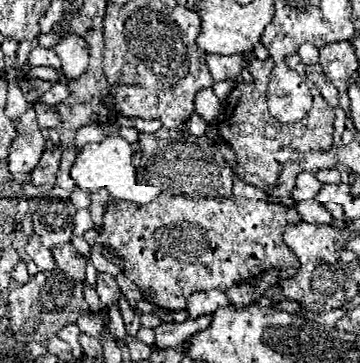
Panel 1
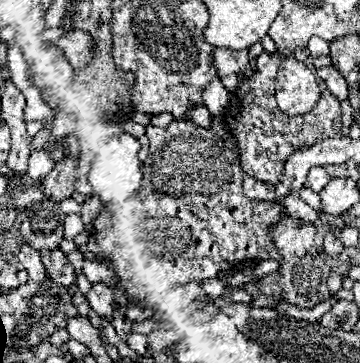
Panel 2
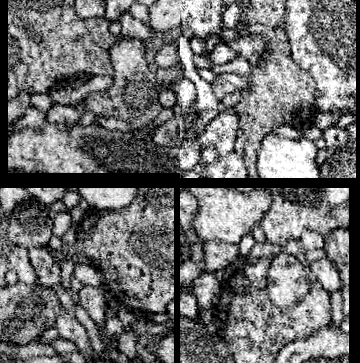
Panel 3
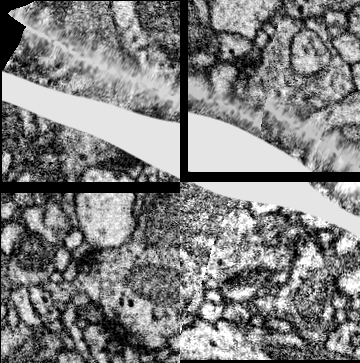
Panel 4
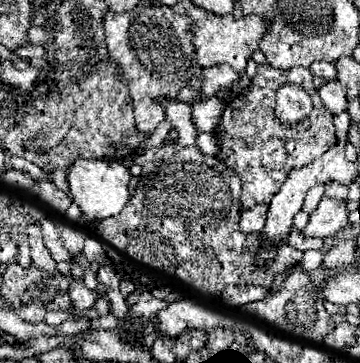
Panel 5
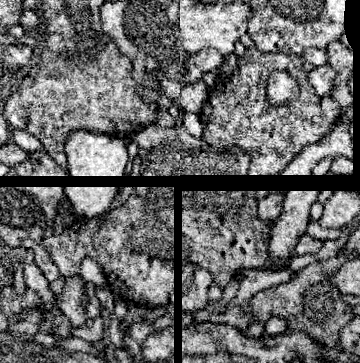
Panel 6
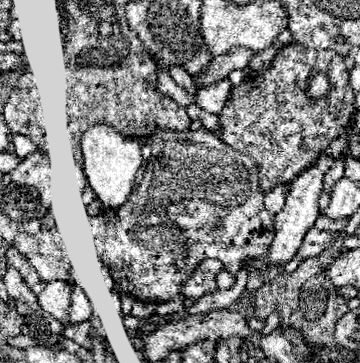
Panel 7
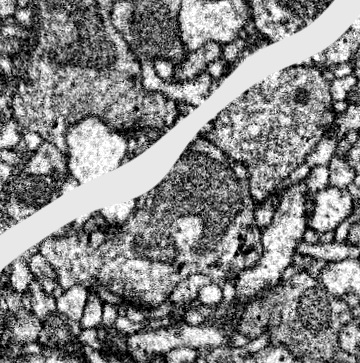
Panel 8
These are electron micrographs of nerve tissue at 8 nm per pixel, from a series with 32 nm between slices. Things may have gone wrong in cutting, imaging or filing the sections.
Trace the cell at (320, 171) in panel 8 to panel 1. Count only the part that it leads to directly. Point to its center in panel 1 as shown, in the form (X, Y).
(308, 186)

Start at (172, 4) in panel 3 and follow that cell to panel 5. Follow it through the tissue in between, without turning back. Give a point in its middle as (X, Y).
(333, 216)

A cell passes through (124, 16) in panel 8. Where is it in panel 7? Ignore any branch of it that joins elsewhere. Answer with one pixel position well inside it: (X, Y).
(169, 23)

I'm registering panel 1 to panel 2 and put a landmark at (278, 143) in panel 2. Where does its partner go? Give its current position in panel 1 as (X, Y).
(269, 149)

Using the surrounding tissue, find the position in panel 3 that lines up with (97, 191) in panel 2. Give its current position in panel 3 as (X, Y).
(84, 192)

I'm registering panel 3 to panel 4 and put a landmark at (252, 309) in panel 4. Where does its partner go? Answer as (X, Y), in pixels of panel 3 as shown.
(78, 111)

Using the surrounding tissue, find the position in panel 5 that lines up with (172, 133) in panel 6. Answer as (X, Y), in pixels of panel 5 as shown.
(174, 153)

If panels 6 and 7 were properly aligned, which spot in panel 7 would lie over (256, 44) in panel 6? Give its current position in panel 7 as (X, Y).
(298, 40)

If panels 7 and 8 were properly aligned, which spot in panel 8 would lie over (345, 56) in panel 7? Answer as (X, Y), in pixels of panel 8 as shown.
(323, 71)

